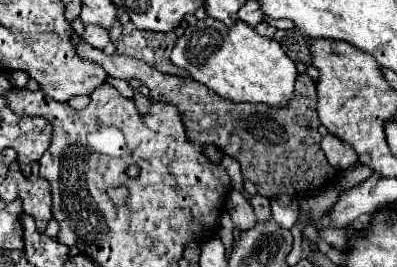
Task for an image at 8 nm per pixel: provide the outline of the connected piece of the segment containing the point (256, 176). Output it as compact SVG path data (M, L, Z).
M71 31L71 45L81 59L101 65L107 75L123 77L127 81L137 79L149 87L151 99L167 99L177 105L189 139L203 145L215 145L225 155L237 159L241 163L243 177L257 187L259 195L268 199L280 194L299 195L319 189L337 177L337 171L327 163L323 151L319 149L321 135L317 127L321 123L317 115L317 89L309 75L297 77L295 95L285 107L269 107L265 103L231 103L191 77L165 75L139 59L119 53L105 55L101 49L83 43L75 31Z

